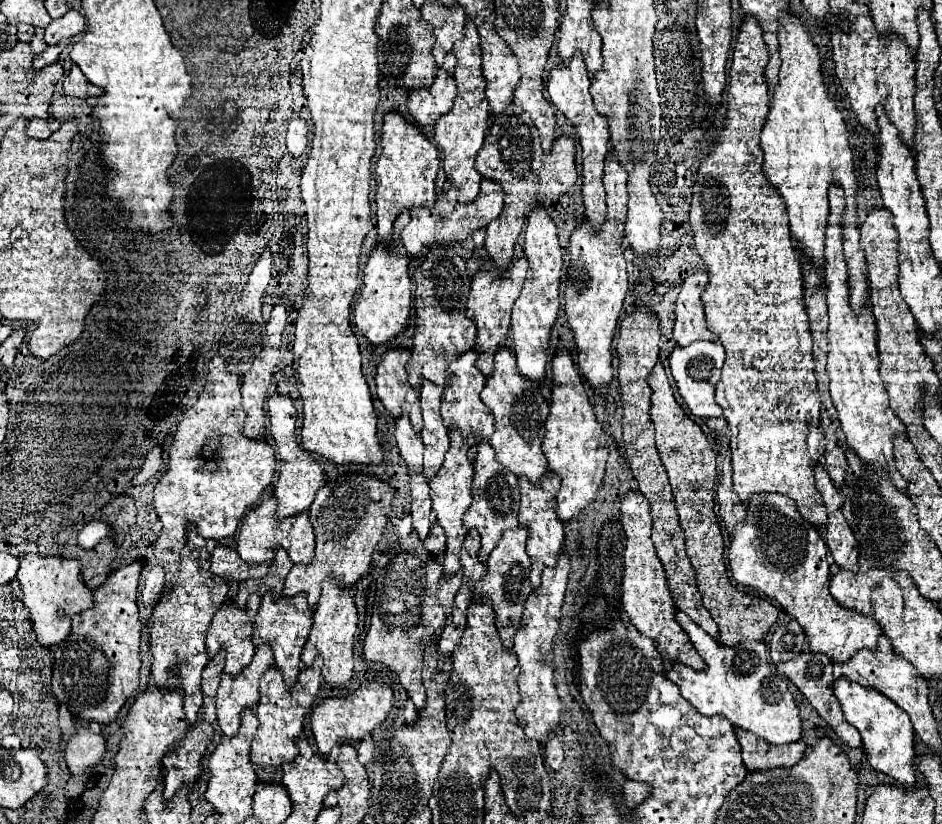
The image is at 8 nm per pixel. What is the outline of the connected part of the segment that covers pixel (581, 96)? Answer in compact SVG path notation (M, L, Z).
M575 51L571 63L563 65L557 63L551 71L549 71L549 81L547 81L547 93L553 105L557 105L563 115L573 123L577 135L579 135L579 143L583 147L583 203L585 203L585 215L587 221L597 229L599 225L603 225L605 219L605 191L603 191L603 161L605 155L609 153L607 149L607 141L609 141L609 127L607 127L607 119L595 111L593 107L593 99L589 93L589 73L587 67L583 63L583 53Z

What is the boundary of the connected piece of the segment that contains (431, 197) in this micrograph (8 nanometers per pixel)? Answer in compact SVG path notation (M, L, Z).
M397 111L385 113L381 127L381 157L375 165L375 203L377 203L377 235L381 243L391 241L391 229L395 217L403 209L427 207L435 203L435 177L441 161L441 151L435 143L417 127L407 123Z

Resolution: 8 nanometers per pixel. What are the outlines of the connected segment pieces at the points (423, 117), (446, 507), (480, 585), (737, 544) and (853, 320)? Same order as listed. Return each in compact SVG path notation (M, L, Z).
M439 69L431 87L409 91L407 107L417 125L429 127L435 125L435 121L451 109L455 95L457 95L455 79L447 71Z
M451 429L449 431L451 439L451 449L445 455L445 461L437 475L429 481L431 485L431 499L433 499L433 509L437 513L437 523L445 529L447 533L447 551L445 551L445 575L453 575L461 569L459 563L459 551L463 547L463 539L467 535L467 529L463 527L463 513L471 505L471 479L473 479L473 463L467 459L467 443L463 443L461 431Z
M523 527L503 531L499 545L489 555L487 573L477 581L477 587L475 587L475 593L477 593L475 599L479 599L479 601L489 599L493 603L495 625L507 647L511 647L511 641L513 641L511 635L515 635L515 631L519 629L519 619L521 619L525 601L527 601L529 593L533 591L531 581L529 581L531 563L529 563L527 551L525 551L525 541L527 541L527 529L523 529Z
M755 493L745 503L747 517L735 525L727 551L733 579L777 601L803 627L811 651L825 653L835 663L845 663L859 649L875 649L879 623L863 613L845 609L829 593L827 545L817 529L801 517L793 499L779 493Z
M839 185L829 189L829 219L825 231L825 273L823 281L827 285L827 305L829 305L829 359L827 359L827 377L829 377L829 395L839 413L841 429L847 437L847 443L855 449L861 461L875 463L891 475L891 481L899 491L905 493L905 479L895 469L893 459L893 435L905 433L905 425L897 419L889 405L887 391L879 377L879 353L875 347L875 319L869 307L863 307L859 315L851 309L849 303L849 273L843 253L843 211L845 197Z

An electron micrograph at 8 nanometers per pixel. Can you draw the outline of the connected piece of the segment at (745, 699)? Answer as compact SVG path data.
M677 611L675 619L689 635L693 647L703 657L707 669L697 671L683 663L673 663L671 671L667 673L667 679L681 689L681 695L699 713L705 715L723 713L735 727L751 731L771 745L785 745L801 739L799 709L793 701L793 695L787 689L785 679L771 671L763 641L743 639L743 643L735 647L725 647L719 645L697 623L693 623L689 615L685 615L683 611Z

